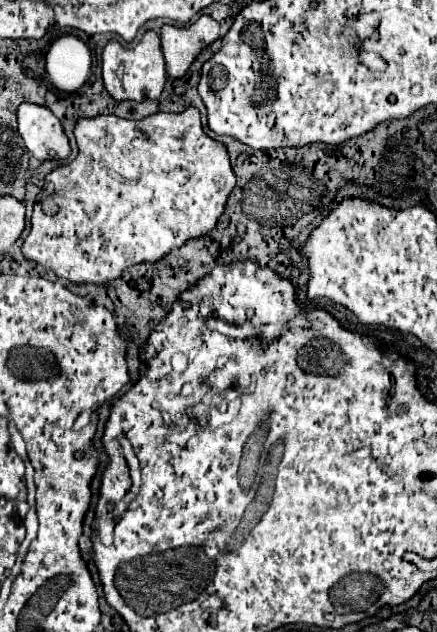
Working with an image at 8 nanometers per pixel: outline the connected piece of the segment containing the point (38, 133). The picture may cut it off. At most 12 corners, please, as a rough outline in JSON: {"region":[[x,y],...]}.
{"region":[[46,106],[18,108],[18,134],[38,158],[68,158],[60,120]]}

